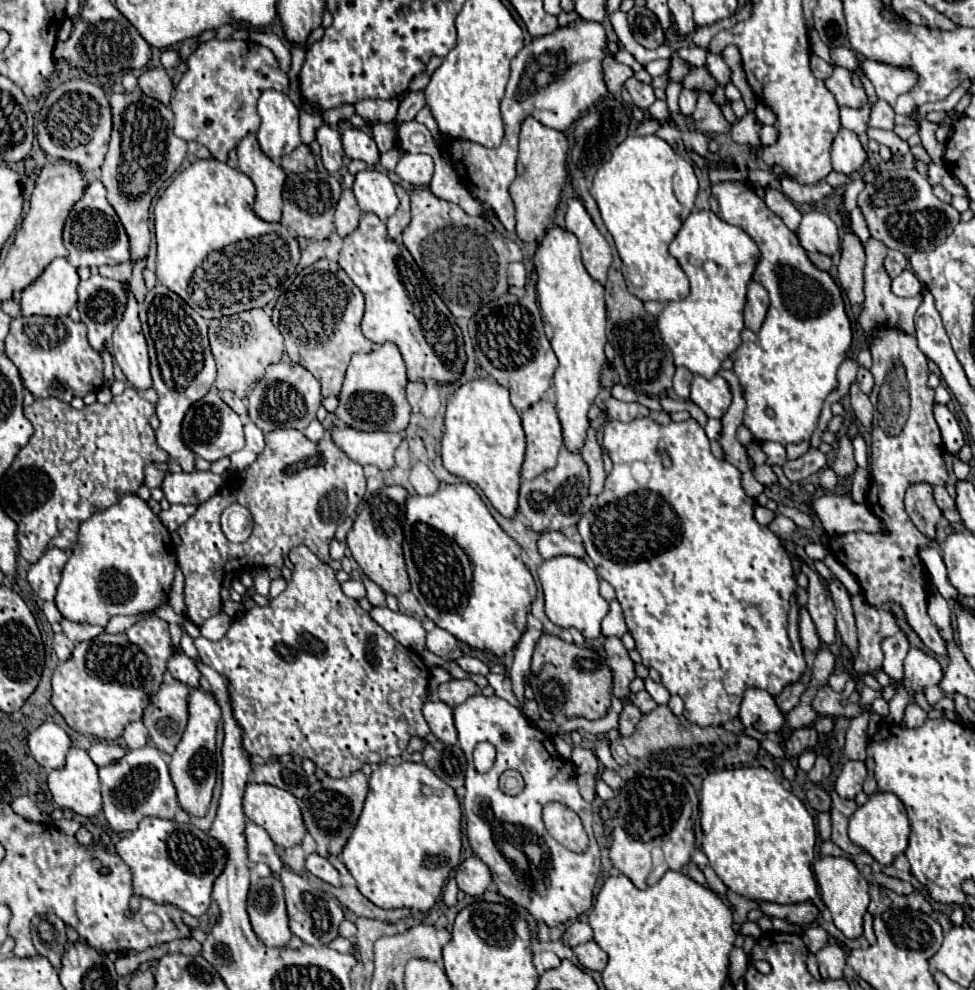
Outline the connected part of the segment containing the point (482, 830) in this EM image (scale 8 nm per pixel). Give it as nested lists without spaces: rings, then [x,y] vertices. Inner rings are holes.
[[[473,695],[453,709],[453,717],[459,733],[459,747],[467,757],[467,793],[463,807],[467,815],[467,837],[473,853],[485,861],[501,895],[511,899],[515,905],[525,907],[539,923],[555,927],[575,919],[591,907],[593,885],[601,869],[601,857],[591,829],[593,809],[591,803],[583,801],[579,795],[573,763],[557,753],[549,735],[533,727],[517,707],[509,705],[497,695]],[[481,741],[489,741],[497,747],[495,765],[487,773],[477,773],[473,765],[473,749]],[[507,769],[519,771],[525,779],[525,789],[517,797],[509,797],[499,789],[499,775]],[[545,803],[563,803],[583,819],[583,827],[589,838],[587,851],[575,853],[547,833],[541,821],[541,809]],[[505,847],[517,849],[521,855],[525,855],[527,863],[515,863],[505,855]]]

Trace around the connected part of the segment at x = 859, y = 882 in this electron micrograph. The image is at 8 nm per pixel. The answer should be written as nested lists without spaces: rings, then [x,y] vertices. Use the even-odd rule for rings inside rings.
[[[821,857],[813,863],[813,873],[819,883],[821,899],[833,915],[833,923],[849,939],[859,939],[863,935],[863,915],[869,905],[869,885],[867,879],[859,873],[855,863],[847,857]]]

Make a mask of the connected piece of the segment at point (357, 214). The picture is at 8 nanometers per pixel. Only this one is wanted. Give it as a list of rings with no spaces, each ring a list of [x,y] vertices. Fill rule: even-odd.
[[[345,189],[335,211],[335,227],[337,227],[339,237],[347,237],[349,233],[353,233],[359,221],[361,221],[361,209],[353,197],[353,191]]]

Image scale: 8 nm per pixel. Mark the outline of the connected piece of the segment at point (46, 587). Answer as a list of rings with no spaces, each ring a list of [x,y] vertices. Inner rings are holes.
[[[47,549],[43,557],[31,565],[27,579],[41,601],[53,601],[57,585],[61,581],[61,571],[67,563],[67,553],[61,549]]]

